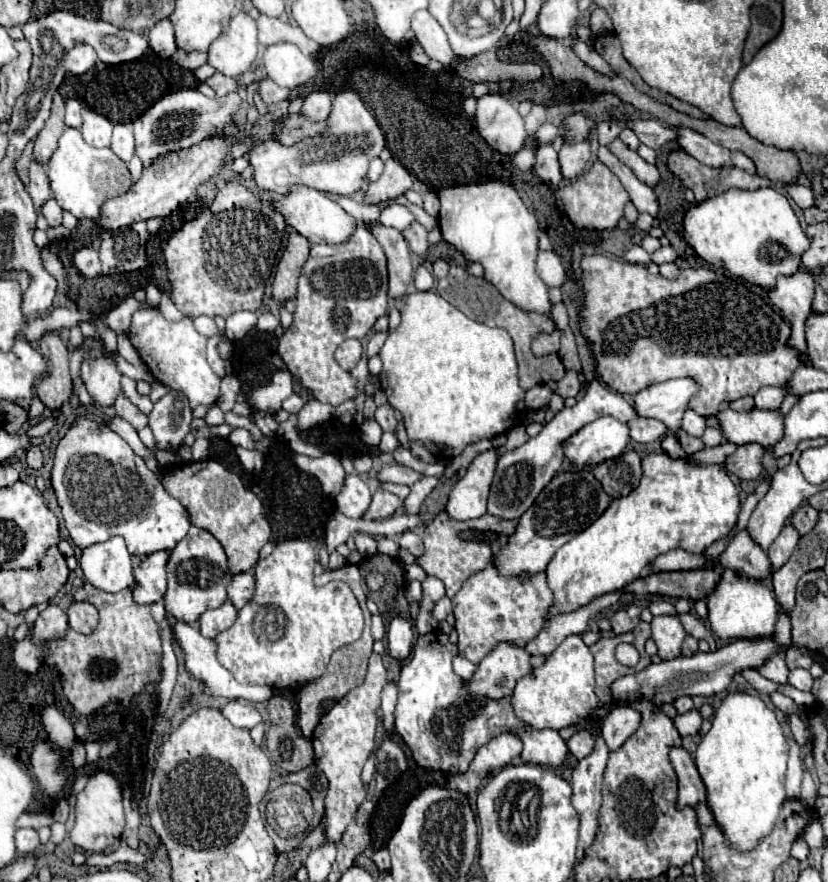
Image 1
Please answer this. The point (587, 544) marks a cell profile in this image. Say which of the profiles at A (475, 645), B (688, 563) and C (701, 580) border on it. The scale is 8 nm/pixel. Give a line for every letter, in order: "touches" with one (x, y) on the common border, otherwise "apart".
A: touches (552, 595)
B: touches (676, 548)
C: touches (630, 582)

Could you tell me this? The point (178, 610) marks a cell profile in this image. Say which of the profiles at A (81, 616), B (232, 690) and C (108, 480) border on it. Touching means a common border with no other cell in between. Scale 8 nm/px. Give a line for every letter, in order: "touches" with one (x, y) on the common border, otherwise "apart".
A: apart
B: touches (185, 622)
C: touches (182, 538)

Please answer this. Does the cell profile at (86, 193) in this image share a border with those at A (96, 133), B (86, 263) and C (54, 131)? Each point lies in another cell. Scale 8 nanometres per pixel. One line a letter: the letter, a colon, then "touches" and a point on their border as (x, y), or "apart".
A: touches (90, 144)
B: apart
C: touches (57, 146)

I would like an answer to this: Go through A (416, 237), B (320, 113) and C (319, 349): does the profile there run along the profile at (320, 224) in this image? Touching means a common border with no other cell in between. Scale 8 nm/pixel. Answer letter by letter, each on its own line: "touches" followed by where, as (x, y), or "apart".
A: apart
B: apart
C: touches (337, 245)

